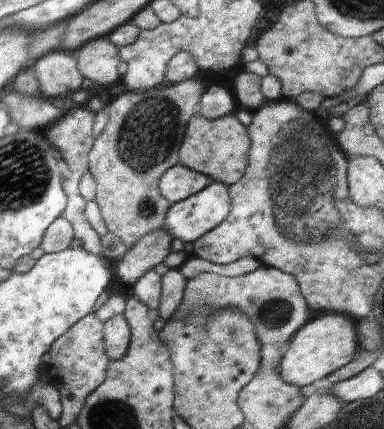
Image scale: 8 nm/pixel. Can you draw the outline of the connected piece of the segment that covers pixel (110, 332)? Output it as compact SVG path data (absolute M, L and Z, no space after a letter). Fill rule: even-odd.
M117 315L104 322L104 347L109 360L122 359L130 348L133 332L124 315Z

